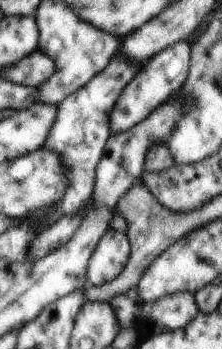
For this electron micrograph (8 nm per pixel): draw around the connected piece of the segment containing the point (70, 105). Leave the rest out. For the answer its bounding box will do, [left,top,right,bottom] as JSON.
[42,54,141,216]

